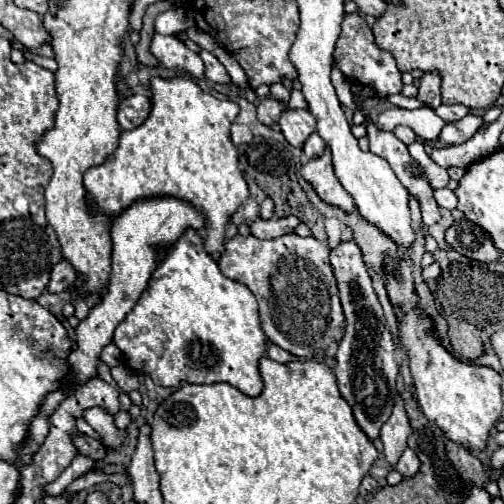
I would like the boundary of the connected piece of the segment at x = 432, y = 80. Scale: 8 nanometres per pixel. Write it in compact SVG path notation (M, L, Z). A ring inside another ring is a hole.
M424 72L424 76L420 78L420 92L418 92L418 100L422 100L426 106L430 108L438 108L440 106L440 76L438 72Z

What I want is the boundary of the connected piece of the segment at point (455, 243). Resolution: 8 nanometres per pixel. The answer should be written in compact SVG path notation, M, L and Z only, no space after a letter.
M462 218L460 222L454 222L444 236L446 244L460 252L466 258L478 260L478 262L498 262L500 250L492 244L492 238L486 230L470 222L468 218Z

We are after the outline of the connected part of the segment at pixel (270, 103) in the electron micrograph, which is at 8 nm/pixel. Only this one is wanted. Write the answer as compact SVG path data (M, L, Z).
M270 96L258 100L258 120L266 126L272 126L274 122L278 122L282 110L284 110L284 104L280 104L278 100L274 100Z

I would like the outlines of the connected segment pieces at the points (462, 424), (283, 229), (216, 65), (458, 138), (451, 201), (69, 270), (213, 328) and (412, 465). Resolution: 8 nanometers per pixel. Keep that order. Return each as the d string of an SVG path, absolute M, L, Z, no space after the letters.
M386 260L388 296L392 304L402 308L400 332L402 344L410 354L410 370L416 386L416 396L424 416L434 422L448 440L466 450L486 450L490 430L502 414L500 374L488 366L472 366L454 358L436 336L432 336L432 322L418 308L418 296L412 284L412 268L408 260Z
M286 216L286 218L270 218L270 220L262 220L258 218L250 230L252 230L252 236L256 238L278 238L278 236L284 236L288 232L294 232L294 228L300 224L300 220L296 216Z
M202 50L202 52L200 52L200 58L202 58L204 64L206 64L206 72L204 72L204 74L206 74L206 78L208 78L210 82L214 82L214 84L232 84L226 68L218 62L218 58L216 58L214 54Z
M468 114L466 118L458 120L456 124L446 124L446 126L442 128L442 132L440 132L438 138L440 138L442 142L450 144L450 146L462 144L462 142L466 142L468 138L472 138L472 136L478 132L478 126L480 126L480 124L482 124L480 116Z
M450 188L436 190L436 192L434 192L434 196L436 196L436 202L438 202L442 208L454 210L454 208L456 208L456 204L458 204L458 198L456 198L456 194L454 194Z
M60 260L60 262L52 268L52 276L50 276L50 282L48 282L46 290L52 292L52 294L58 294L58 292L62 292L62 290L72 288L74 282L76 282L76 272L74 272L74 268L70 266L68 260Z
M196 230L184 232L184 236L180 236L180 240L172 244L172 248L168 248L166 258L152 272L148 290L140 296L132 312L118 324L114 332L114 344L122 350L128 370L140 376L150 376L158 386L176 388L182 382L226 382L246 396L260 396L262 392L258 362L268 350L268 340L260 328L258 302L244 284L222 276L218 264L204 252L202 238Z
M406 448L406 450L402 452L402 456L400 456L398 464L394 466L394 470L398 470L402 476L412 476L412 474L416 474L416 472L418 472L418 466L420 466L418 456L414 454L414 450L412 450L412 448Z

